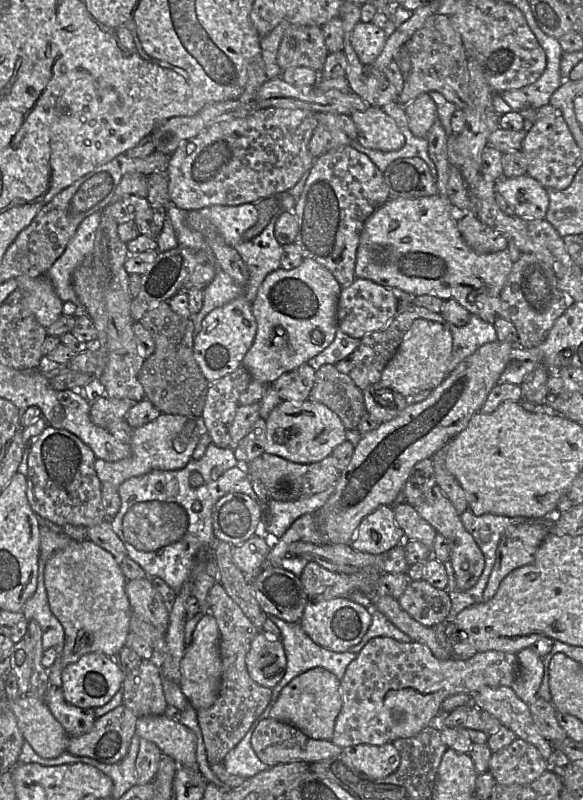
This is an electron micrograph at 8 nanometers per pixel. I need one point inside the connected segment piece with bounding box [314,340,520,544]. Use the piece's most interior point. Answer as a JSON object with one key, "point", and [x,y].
{"point":[382,460]}

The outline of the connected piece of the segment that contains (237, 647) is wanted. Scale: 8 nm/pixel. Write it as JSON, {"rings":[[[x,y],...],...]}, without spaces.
{"rings":[[[217,582],[209,590],[206,613],[217,622],[220,634],[219,651],[222,661],[222,677],[218,697],[214,704],[197,711],[209,765],[223,761],[224,757],[243,739],[254,721],[269,705],[272,689],[256,683],[246,667],[246,656],[251,642],[260,631],[243,614],[238,605],[227,595],[223,586]]]}

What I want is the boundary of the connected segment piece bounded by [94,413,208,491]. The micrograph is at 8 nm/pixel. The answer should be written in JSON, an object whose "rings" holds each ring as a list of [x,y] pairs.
{"rings":[[[161,413],[156,419],[135,428],[130,443],[131,454],[122,460],[107,462],[96,458],[94,468],[104,490],[117,491],[127,479],[144,475],[151,470],[179,470],[192,459],[201,435],[208,433],[201,417],[186,417]]]}

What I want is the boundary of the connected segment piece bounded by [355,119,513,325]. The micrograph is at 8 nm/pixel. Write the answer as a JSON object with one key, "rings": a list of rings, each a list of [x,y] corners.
{"rings":[[[437,119],[429,132],[428,153],[437,170],[438,192],[420,198],[391,197],[364,222],[356,254],[355,275],[389,288],[397,288],[412,295],[435,295],[442,300],[455,300],[471,314],[494,325],[499,316],[500,294],[511,272],[513,262],[507,250],[479,254],[464,241],[458,228],[458,214],[447,193],[450,163],[447,154],[447,134]]]}

